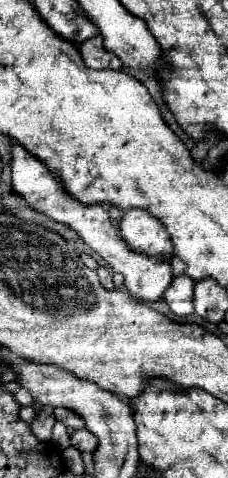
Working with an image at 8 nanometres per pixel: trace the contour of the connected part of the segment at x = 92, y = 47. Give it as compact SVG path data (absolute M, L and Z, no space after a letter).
M94 36L94 38L86 40L84 44L80 44L80 54L82 54L86 66L94 68L94 70L104 70L104 68L120 70L122 68L122 62L112 52L102 48L100 36Z

